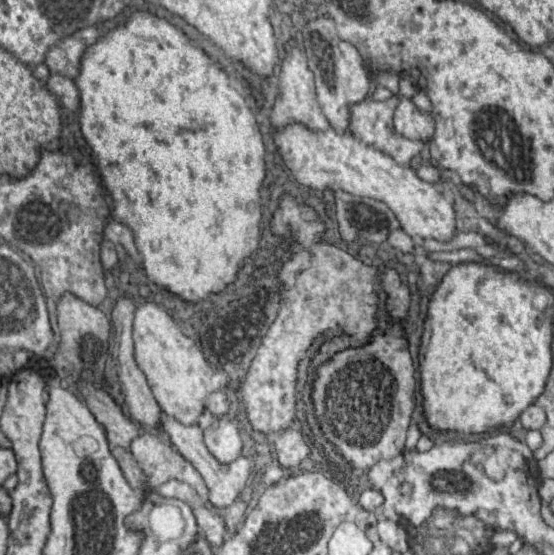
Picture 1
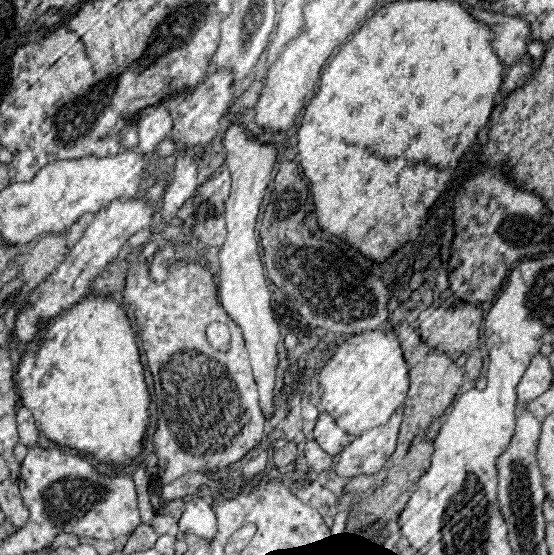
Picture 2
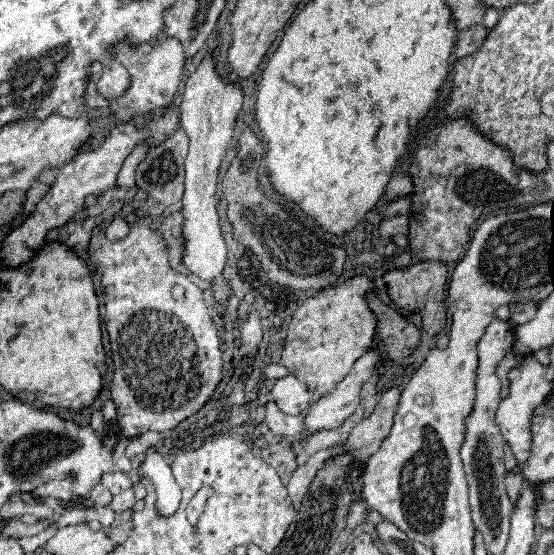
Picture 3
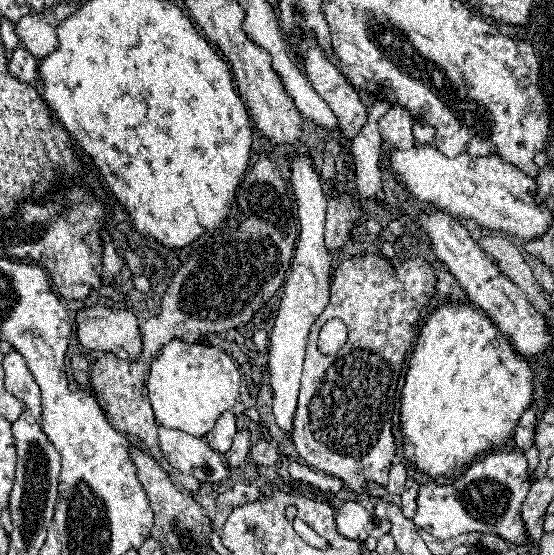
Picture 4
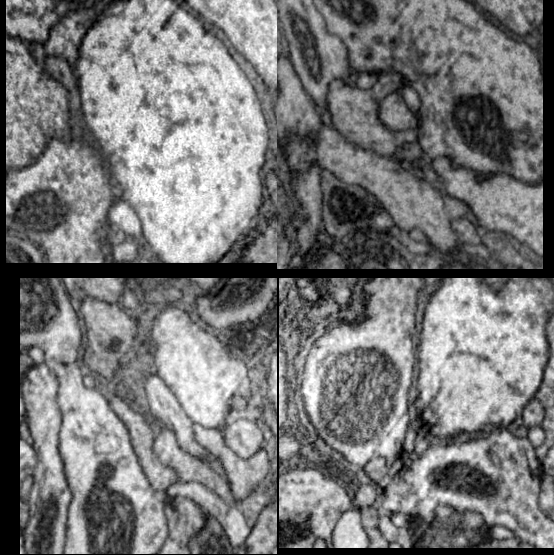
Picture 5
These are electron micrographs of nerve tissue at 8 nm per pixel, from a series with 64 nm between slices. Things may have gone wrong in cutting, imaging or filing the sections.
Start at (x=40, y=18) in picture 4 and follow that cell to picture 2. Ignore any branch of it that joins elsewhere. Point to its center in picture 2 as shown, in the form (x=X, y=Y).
(x=510, y=35)

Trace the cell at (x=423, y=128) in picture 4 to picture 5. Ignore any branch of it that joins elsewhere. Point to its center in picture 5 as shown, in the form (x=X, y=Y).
(x=354, y=112)

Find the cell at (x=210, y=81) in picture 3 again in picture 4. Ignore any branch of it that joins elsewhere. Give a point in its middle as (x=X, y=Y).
(x=306, y=295)

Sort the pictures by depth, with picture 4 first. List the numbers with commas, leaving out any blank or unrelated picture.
4, 2, 3, 5, 1

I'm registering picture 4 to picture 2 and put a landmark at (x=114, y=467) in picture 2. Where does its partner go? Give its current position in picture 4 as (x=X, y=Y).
(x=439, y=467)

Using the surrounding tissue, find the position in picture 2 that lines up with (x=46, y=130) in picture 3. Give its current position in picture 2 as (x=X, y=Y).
(x=84, y=173)

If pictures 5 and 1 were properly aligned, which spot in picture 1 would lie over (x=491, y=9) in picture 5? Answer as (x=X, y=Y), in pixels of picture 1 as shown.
(x=502, y=18)

